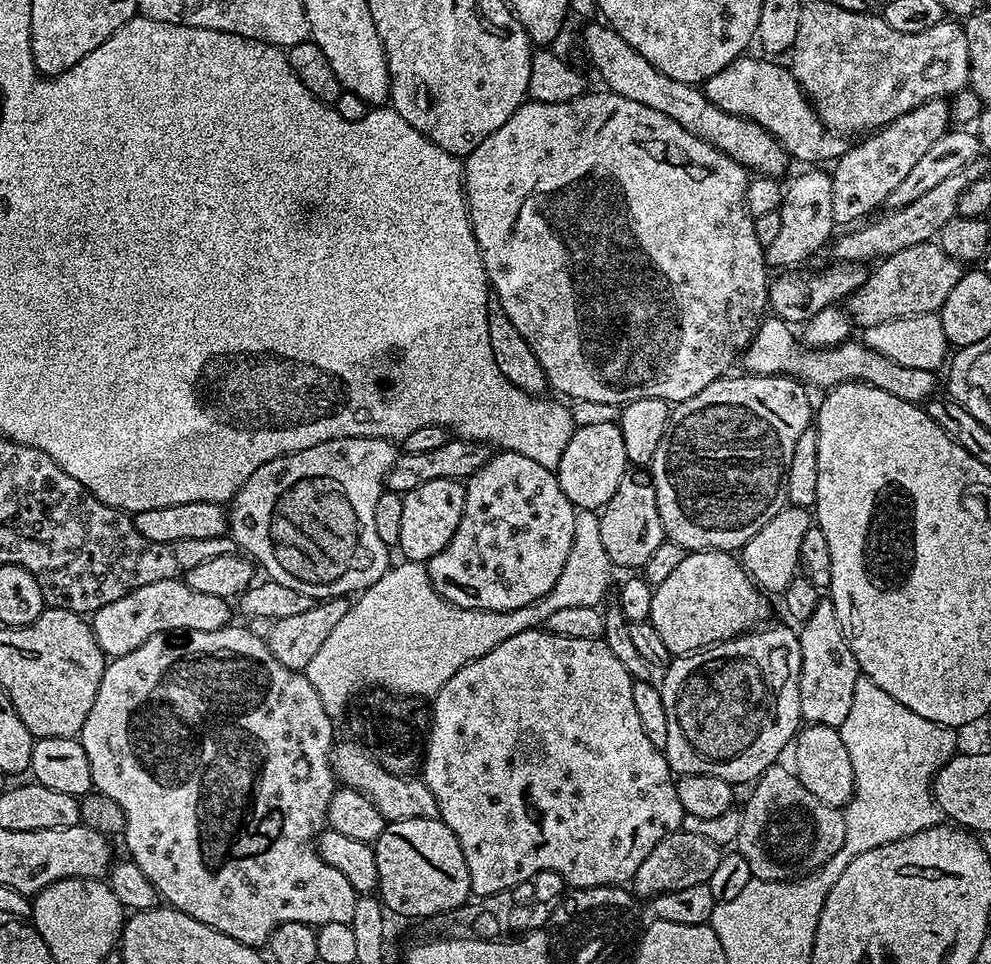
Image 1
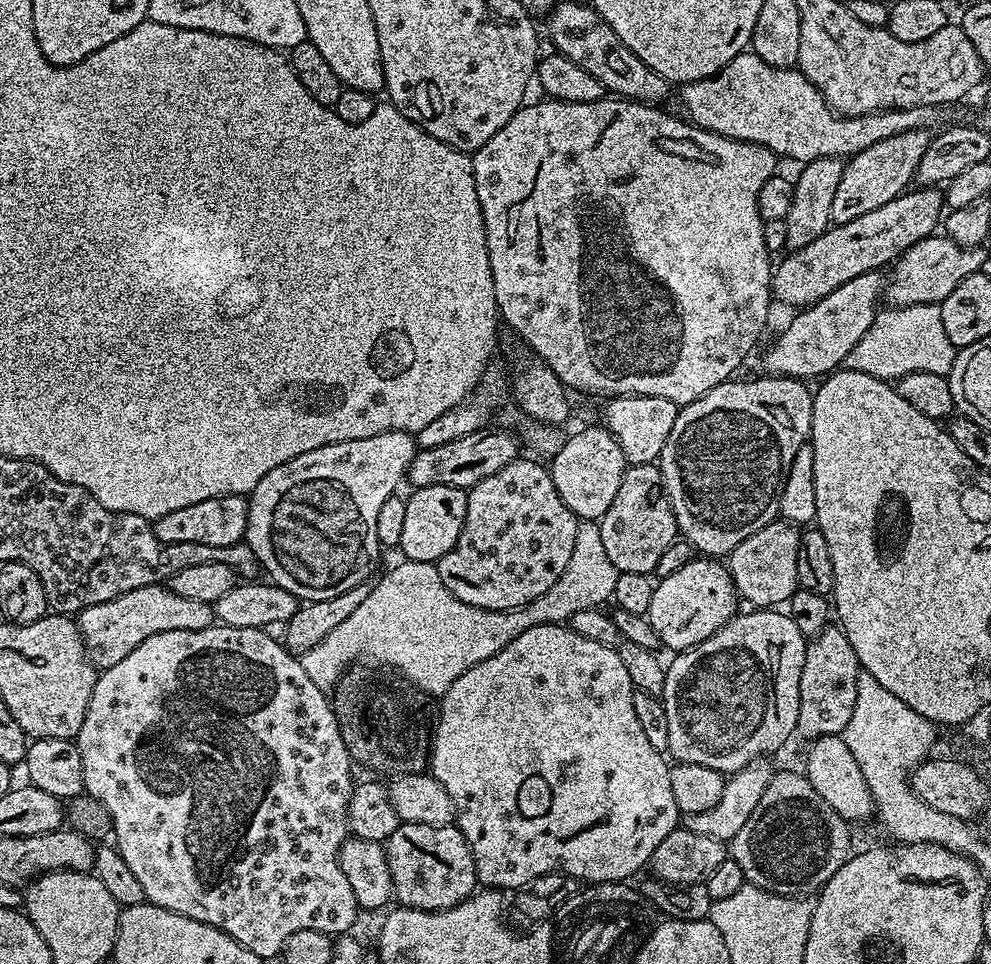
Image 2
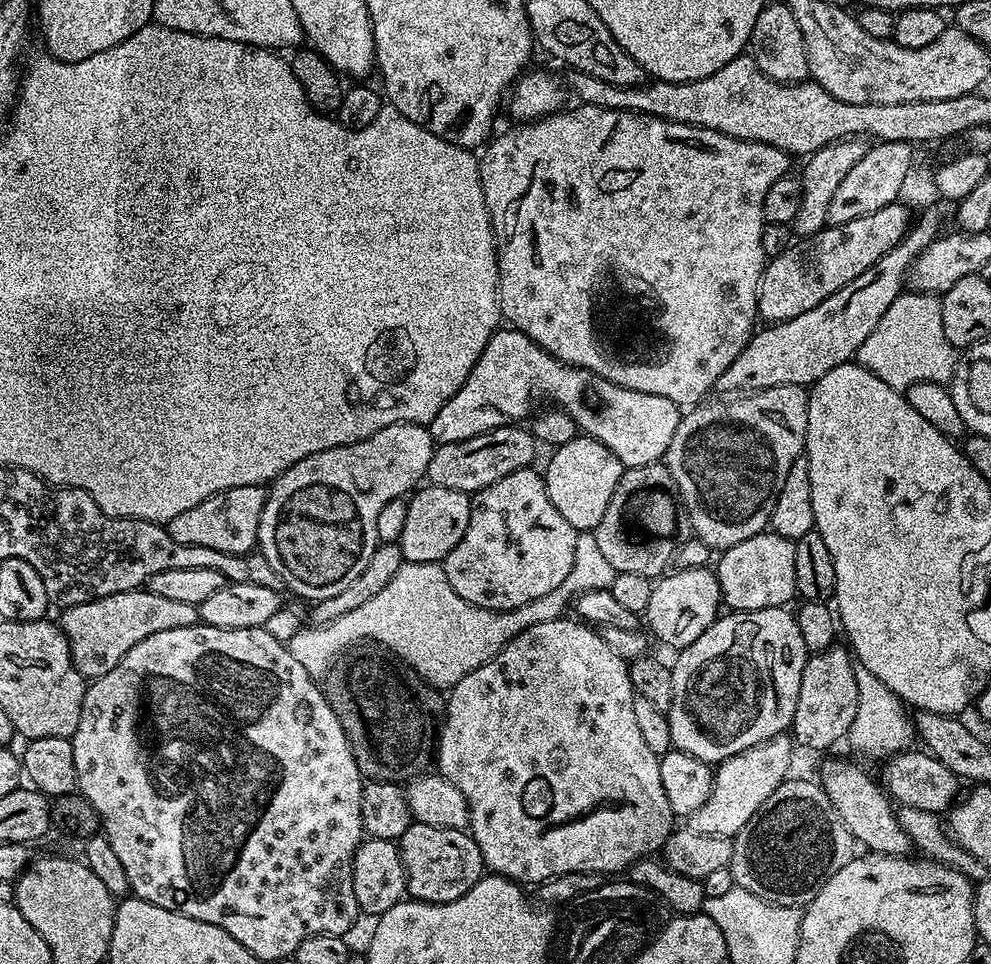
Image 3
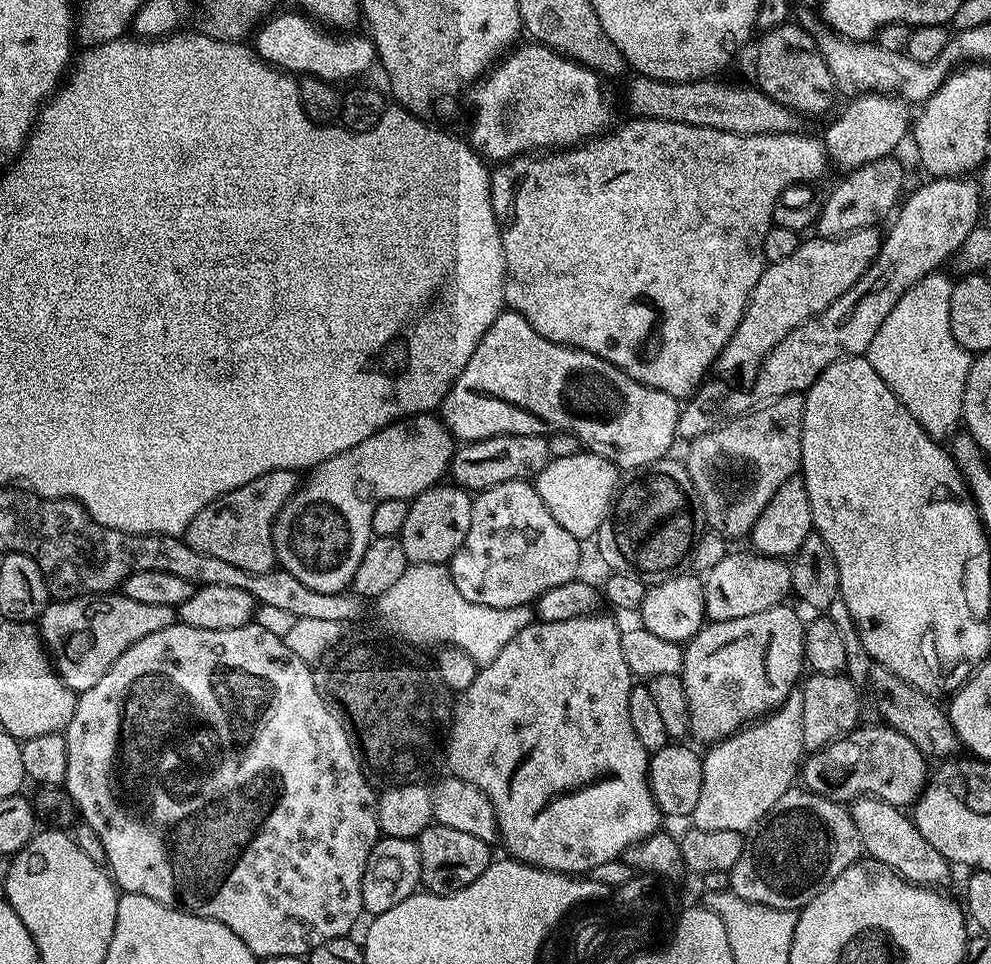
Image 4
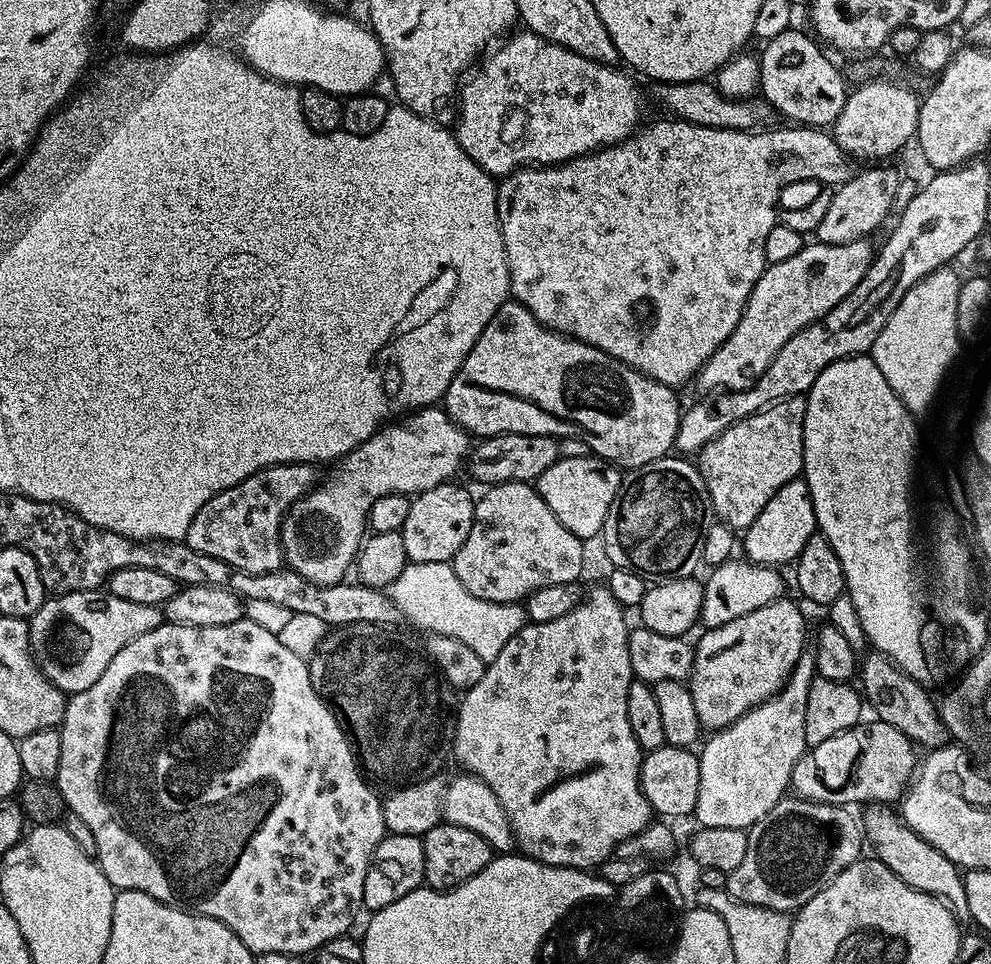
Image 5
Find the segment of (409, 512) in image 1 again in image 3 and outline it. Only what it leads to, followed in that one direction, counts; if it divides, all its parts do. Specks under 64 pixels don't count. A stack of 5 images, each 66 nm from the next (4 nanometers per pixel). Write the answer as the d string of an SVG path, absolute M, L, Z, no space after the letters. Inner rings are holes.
M424 486L411 493L406 510L406 523L398 541L405 561L409 564L434 564L462 542L466 526L470 522L472 502L469 493ZM424 488L424 489L423 489ZM421 491L421 492L420 492Z

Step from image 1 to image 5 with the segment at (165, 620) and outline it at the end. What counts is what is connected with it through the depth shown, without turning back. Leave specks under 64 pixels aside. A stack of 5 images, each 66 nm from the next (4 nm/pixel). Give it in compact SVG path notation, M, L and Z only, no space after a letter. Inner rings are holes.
M107 591L95 592L62 592L52 594L45 599L43 606L28 620L28 641L32 643L32 655L55 688L65 694L75 694L82 690L90 690L98 678L102 678L106 666L122 650L122 646L130 646L142 634L150 634L159 624L165 623L163 611L154 606L142 606L138 602L126 602L126 598L114 598Z

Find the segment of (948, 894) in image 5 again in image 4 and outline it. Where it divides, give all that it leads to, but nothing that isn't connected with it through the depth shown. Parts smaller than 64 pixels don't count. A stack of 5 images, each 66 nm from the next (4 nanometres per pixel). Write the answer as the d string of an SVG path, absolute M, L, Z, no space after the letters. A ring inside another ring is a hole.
M861 795L852 800L850 811L854 826L860 835L863 851L871 859L890 866L905 880L916 884L936 886L939 885L939 880L947 878L950 861L938 850L934 850L934 846L930 846L926 838L922 838L922 834L916 829L916 821L911 815L905 814L885 800L870 795Z

